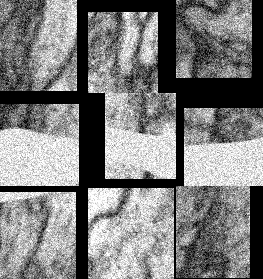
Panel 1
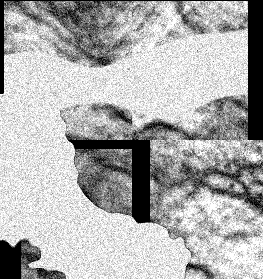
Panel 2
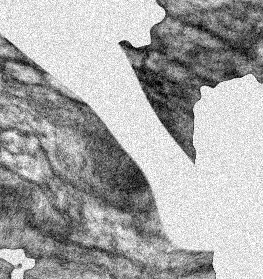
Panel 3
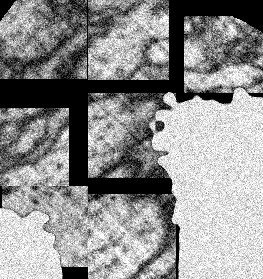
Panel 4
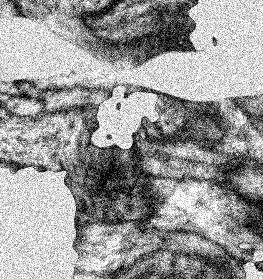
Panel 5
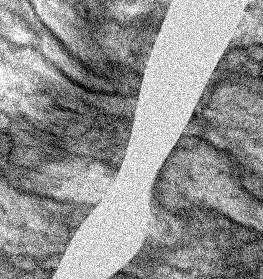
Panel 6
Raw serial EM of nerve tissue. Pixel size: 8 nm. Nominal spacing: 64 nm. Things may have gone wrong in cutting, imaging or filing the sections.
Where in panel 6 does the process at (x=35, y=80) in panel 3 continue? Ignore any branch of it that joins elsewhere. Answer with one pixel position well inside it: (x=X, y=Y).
(x=1, y=19)

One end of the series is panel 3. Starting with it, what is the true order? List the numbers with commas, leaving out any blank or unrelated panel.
3, 5, 6, 4, 2, 1

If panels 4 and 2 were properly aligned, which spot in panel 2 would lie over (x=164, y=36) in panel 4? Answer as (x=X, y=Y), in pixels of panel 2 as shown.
(x=46, y=37)

